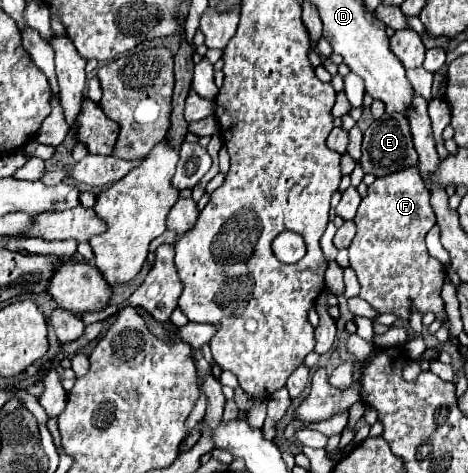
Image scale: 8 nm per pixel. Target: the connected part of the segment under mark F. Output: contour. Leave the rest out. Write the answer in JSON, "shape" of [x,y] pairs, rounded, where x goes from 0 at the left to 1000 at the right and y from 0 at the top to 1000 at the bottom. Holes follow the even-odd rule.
{"shape":[[[861,357],[844,370],[801,378],[759,455],[763,497],[744,522],[746,554],[763,577],[771,607],[767,628],[806,662],[840,662],[853,674],[874,674],[882,658],[895,658],[900,666],[925,662],[942,670],[947,687],[959,696],[964,687],[942,632],[951,564],[912,535],[904,510],[912,488],[929,476],[929,450],[917,425],[921,404],[891,362]],[[853,573],[865,590],[861,581],[853,590]],[[818,607],[827,607],[827,619],[818,619]]]}

